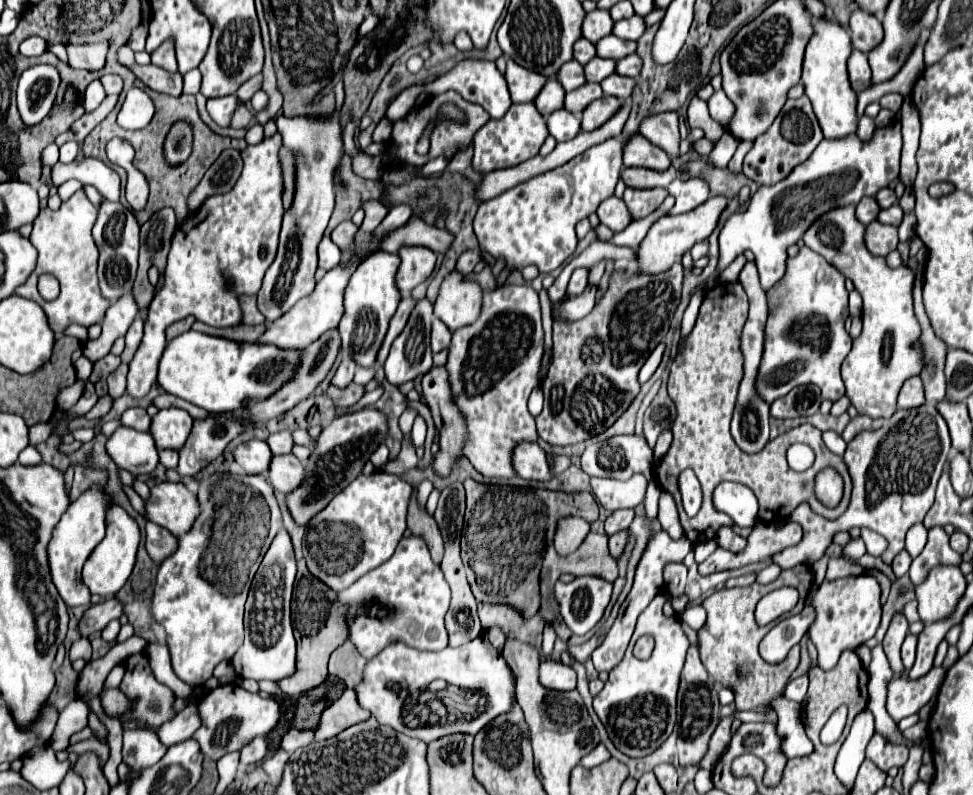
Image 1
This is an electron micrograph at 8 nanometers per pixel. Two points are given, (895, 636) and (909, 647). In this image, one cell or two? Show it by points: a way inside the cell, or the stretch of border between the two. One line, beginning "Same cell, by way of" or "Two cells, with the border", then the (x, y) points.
Two cells, with the border (905, 669), (901, 659), (901, 647), (904, 643), (904, 640), (906, 639), (906, 636), (909, 633)

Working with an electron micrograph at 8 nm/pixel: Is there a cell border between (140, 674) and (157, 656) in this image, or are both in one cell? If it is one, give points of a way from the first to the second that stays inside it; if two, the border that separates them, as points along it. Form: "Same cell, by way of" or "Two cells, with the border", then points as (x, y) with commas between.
Two cells, with the border (144, 652), (148, 657), (154, 678), (170, 688), (174, 692), (175, 698)

